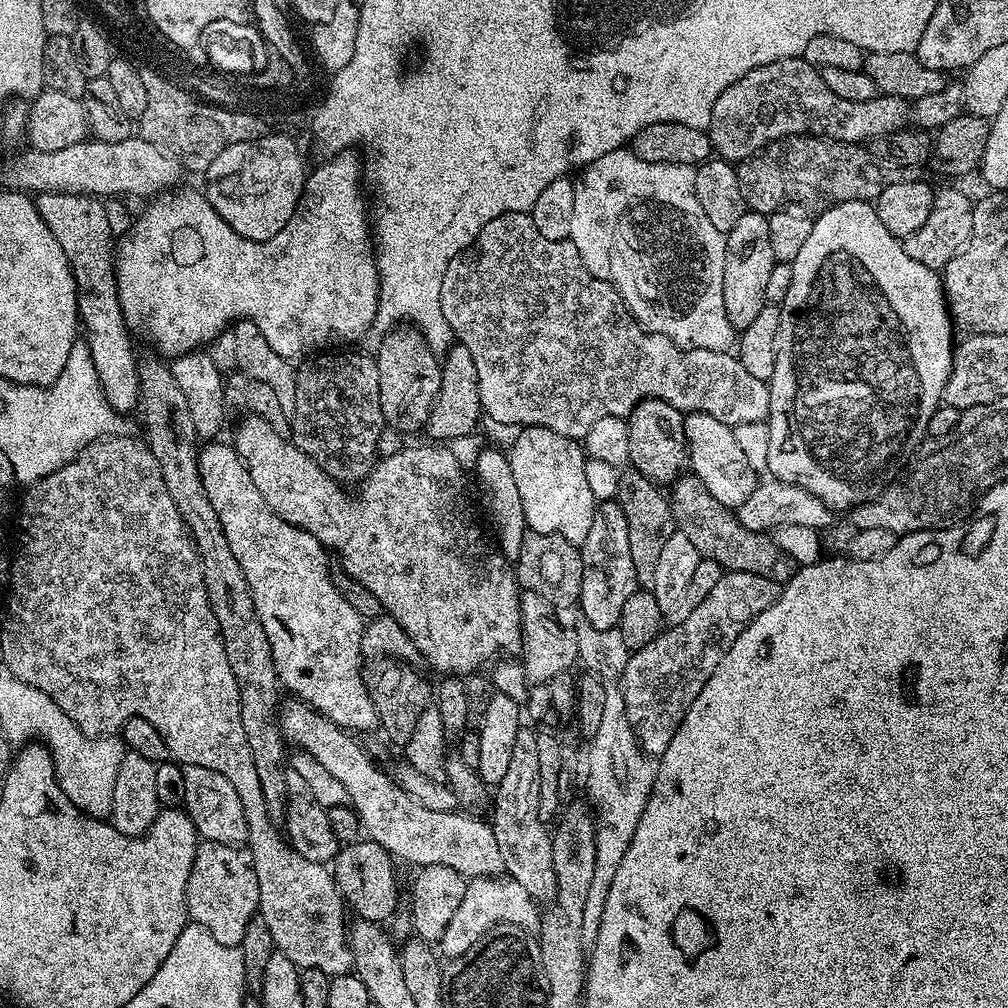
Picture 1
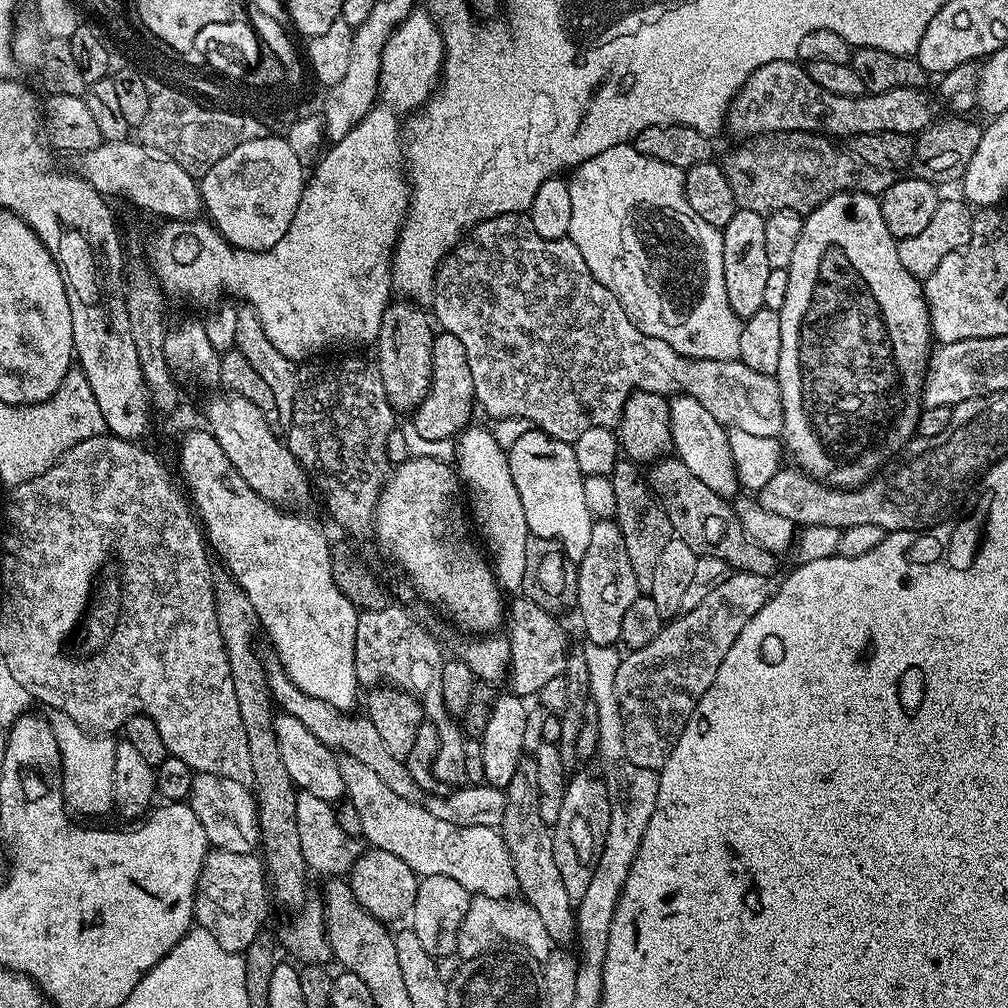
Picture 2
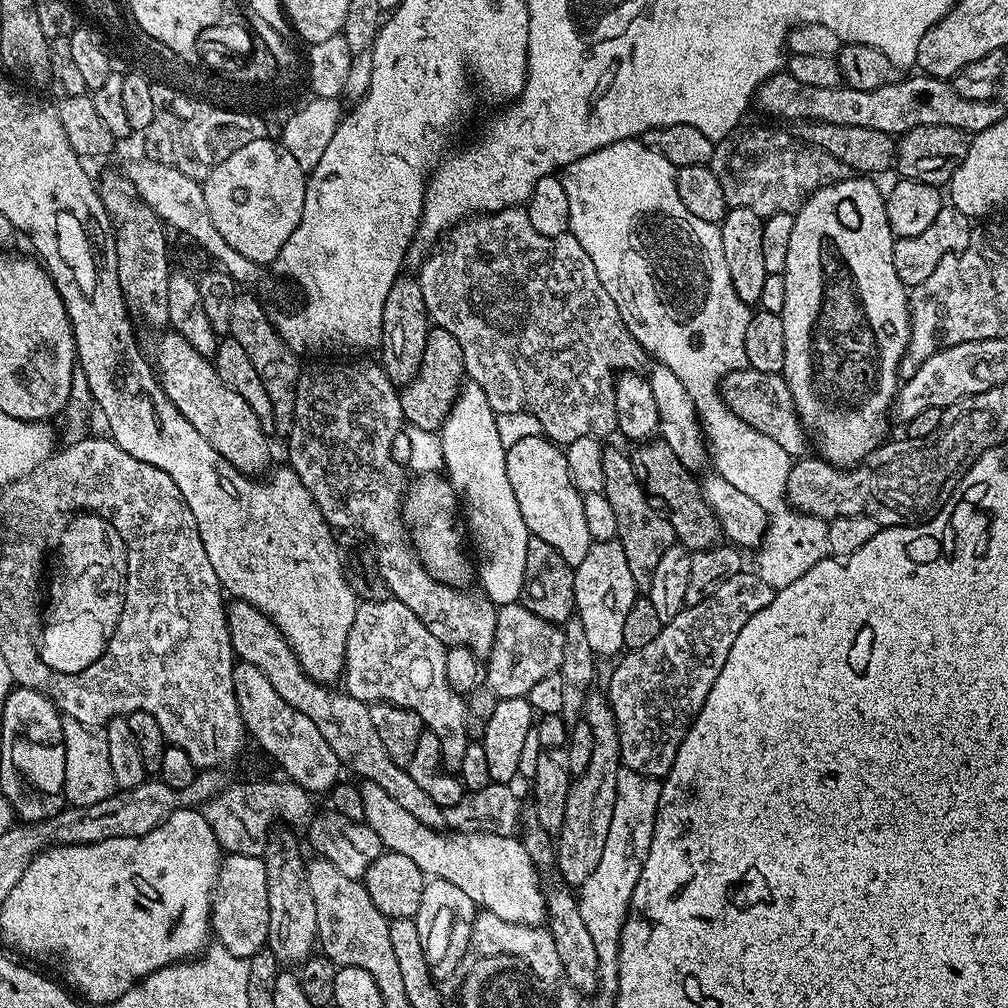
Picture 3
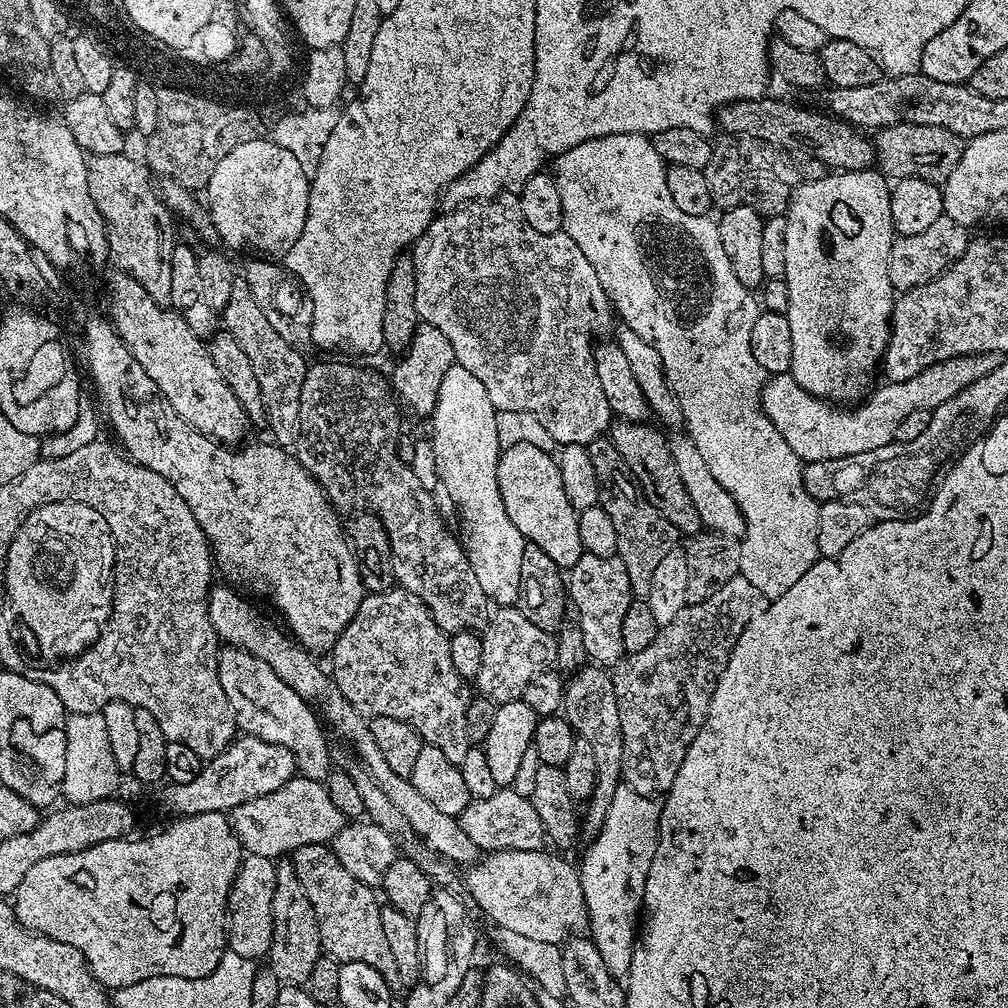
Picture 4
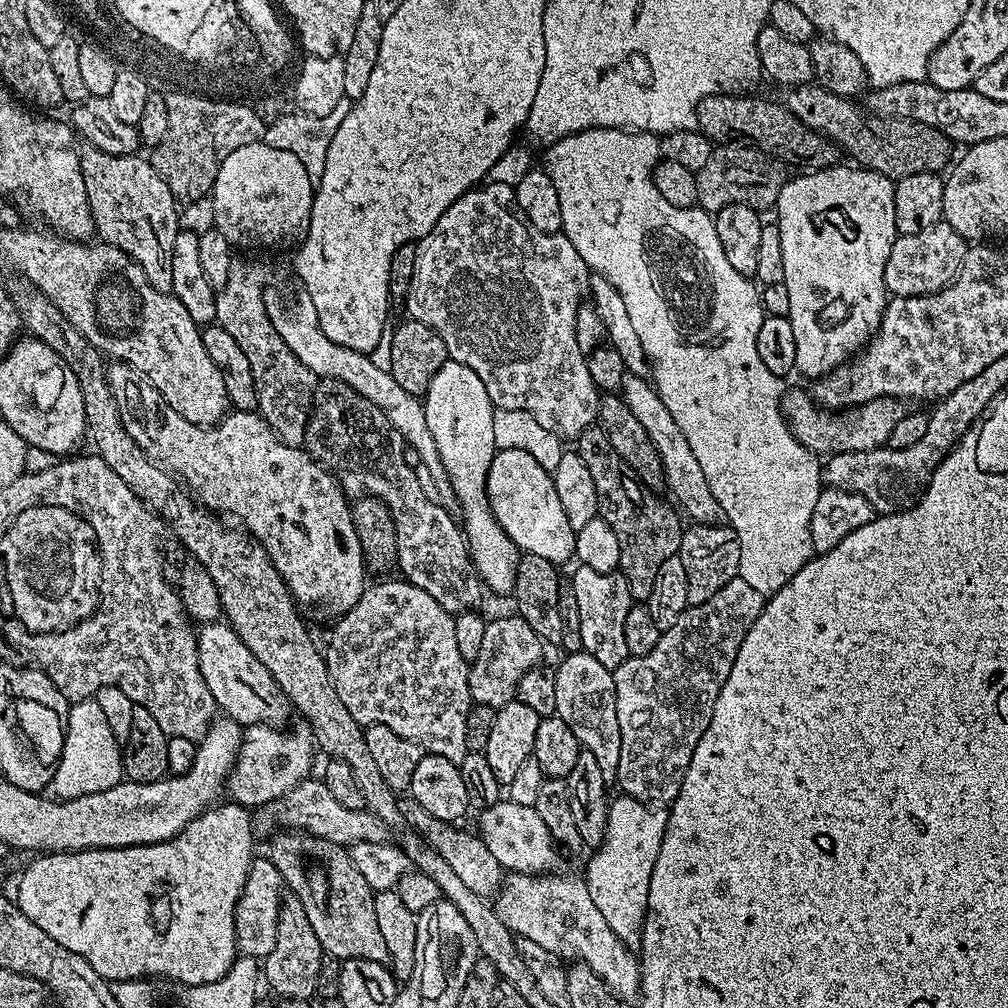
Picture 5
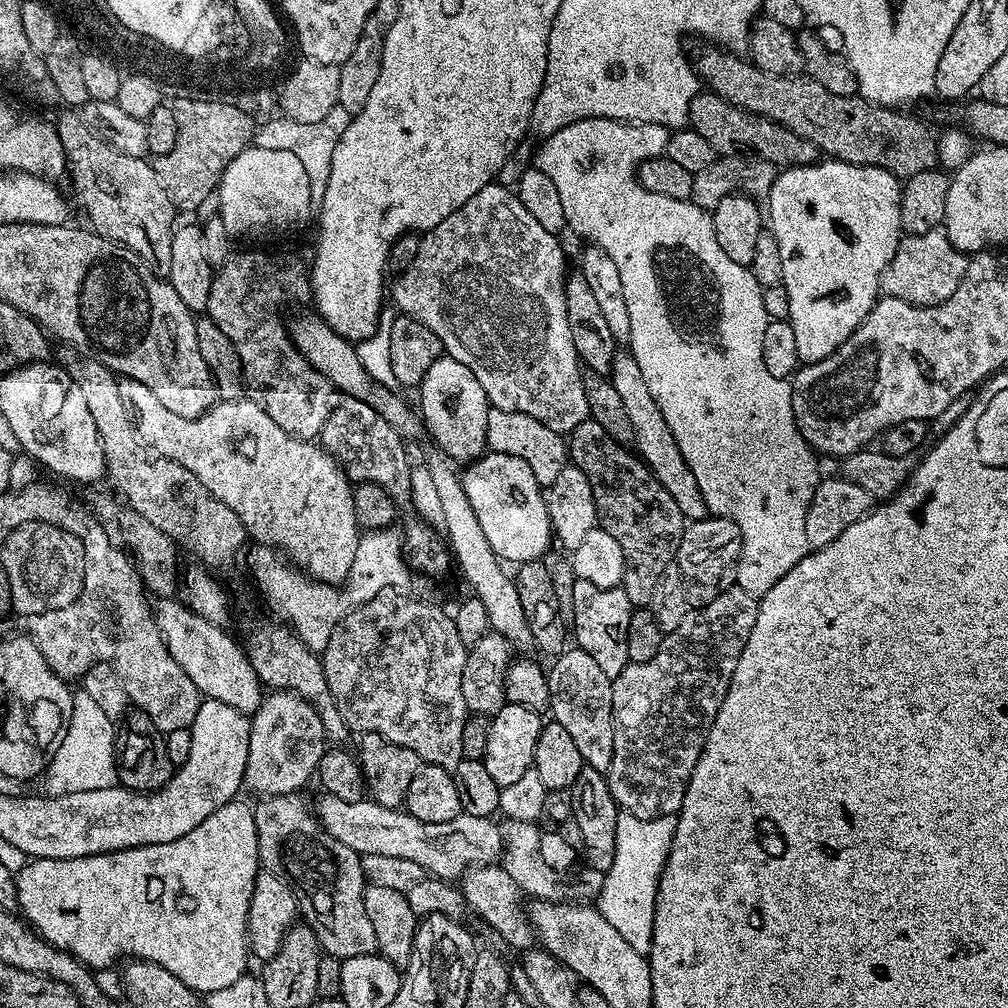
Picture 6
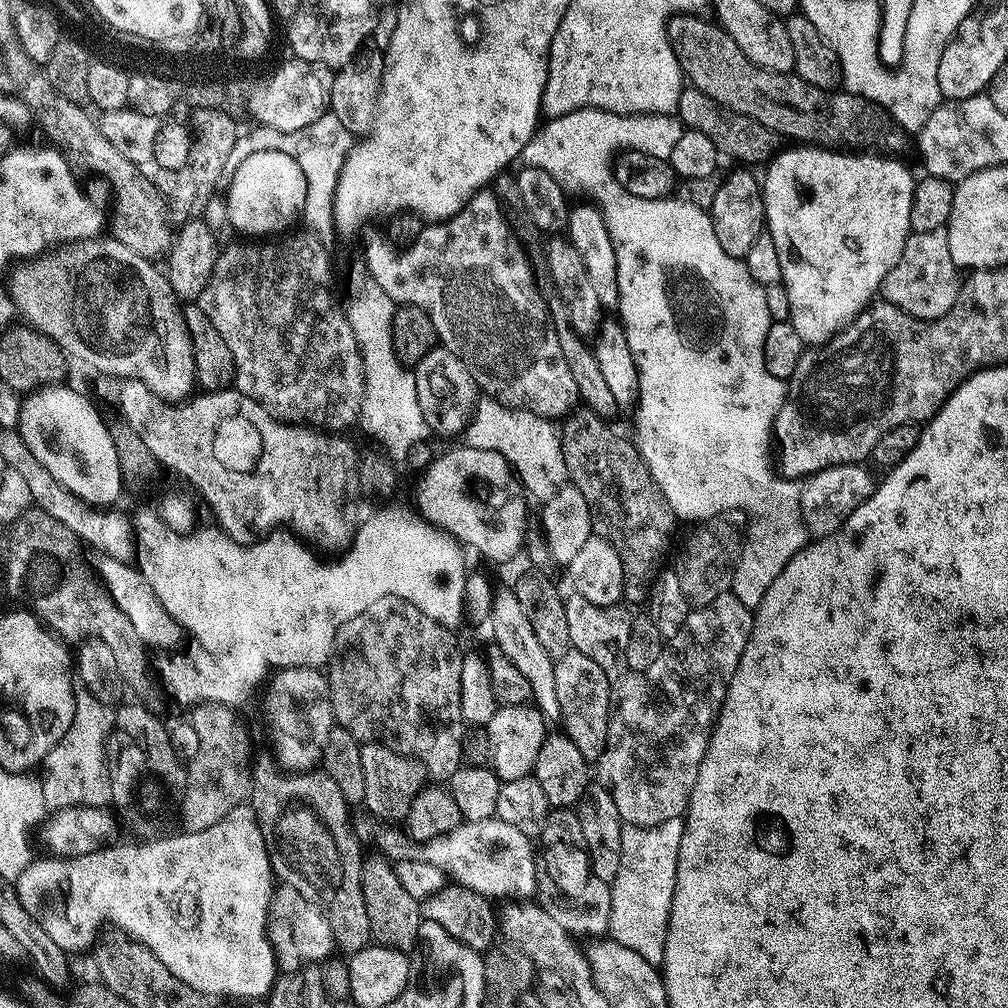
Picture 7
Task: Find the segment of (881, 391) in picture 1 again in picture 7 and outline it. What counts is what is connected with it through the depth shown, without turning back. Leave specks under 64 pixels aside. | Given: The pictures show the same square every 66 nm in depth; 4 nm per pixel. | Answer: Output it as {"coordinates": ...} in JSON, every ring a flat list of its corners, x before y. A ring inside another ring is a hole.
{"coordinates":[[794,146,794,149,777,153,767,165,768,173,762,176,764,194,764,219,766,231,774,238,774,247,778,250,778,262,782,262,782,283,790,294,790,314,788,320,798,330,798,338,806,346,823,346,848,327,861,312,873,303,879,293,882,282,890,270,902,258,902,246,906,246,906,238,912,232,910,226,910,206,914,198,916,180,912,172,900,160,891,160,888,156,872,156,876,154,853,154,848,150,821,150,816,146]]}

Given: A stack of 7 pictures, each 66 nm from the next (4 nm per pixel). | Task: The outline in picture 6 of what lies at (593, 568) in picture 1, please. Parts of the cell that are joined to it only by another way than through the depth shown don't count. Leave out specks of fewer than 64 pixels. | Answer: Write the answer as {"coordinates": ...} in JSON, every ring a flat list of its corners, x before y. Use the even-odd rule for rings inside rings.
{"coordinates":[[577,579,574,586,574,644,586,650,602,674,615,678,629,664,626,650,626,630,630,630,632,603,626,598,623,587,599,588,593,583]]}

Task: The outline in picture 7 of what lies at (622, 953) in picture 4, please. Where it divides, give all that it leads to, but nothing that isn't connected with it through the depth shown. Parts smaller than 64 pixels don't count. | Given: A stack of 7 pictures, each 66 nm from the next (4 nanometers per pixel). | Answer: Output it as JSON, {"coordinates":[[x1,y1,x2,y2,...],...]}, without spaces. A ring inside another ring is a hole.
{"coordinates":[[670,818,670,822,662,822,653,828,628,826,622,834,622,866,611,883,612,905,608,928,611,939,617,940,622,946,630,946,634,954,642,954,642,958,653,962,660,962,664,959,668,915,674,898,674,882,678,866,678,846,682,846,683,833,683,819]]}

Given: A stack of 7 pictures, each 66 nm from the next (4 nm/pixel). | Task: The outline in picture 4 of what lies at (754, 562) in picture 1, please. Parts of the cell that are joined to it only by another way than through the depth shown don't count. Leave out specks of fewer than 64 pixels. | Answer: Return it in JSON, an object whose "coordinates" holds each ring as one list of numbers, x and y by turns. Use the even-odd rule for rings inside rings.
{"coordinates":[[617,419,610,428,612,445,622,454,622,462,631,470,633,478,642,493,643,499,654,510,661,512,685,537,692,538,701,531,702,525,698,518,698,510,682,486,682,478,678,476,678,466,674,466,672,451,668,445,669,437,663,436,659,427,651,428,651,423,641,422,635,424,629,420]]}

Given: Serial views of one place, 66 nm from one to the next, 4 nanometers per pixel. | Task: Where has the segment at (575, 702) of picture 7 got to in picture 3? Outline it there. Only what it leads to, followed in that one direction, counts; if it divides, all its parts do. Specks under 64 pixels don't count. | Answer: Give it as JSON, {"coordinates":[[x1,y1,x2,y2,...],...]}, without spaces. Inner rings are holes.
{"coordinates":[[592,690,585,698,583,723,594,730,594,751,590,757,590,766,581,776,575,777,571,781,569,798,566,799,565,822,559,830,554,840,556,850,555,871,560,871,559,879,569,886,579,886,594,874,598,862,602,862,602,846,606,846,606,834,610,834,610,818,614,818,614,806,616,805,616,787,618,778,616,777,622,770,620,762,620,739,618,738,618,726,615,722,615,715,612,713,612,706,607,695,603,691]]}

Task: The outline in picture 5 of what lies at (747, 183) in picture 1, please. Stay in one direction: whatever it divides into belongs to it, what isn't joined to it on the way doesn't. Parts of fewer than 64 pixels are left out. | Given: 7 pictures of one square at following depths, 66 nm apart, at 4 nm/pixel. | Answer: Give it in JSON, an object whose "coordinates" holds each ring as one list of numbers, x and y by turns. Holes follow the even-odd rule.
{"coordinates":[[743,142,715,145,710,159,696,173,698,206,709,215,716,215,730,204,748,205,759,212,773,209,788,179,787,167,778,160]]}

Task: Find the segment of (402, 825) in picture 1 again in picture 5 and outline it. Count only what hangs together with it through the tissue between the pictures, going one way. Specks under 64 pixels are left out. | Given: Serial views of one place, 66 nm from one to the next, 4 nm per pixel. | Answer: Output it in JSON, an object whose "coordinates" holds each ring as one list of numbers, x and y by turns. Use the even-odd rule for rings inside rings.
{"coordinates":[[513,872,503,877,503,884,494,896,494,907,498,918,506,922,512,935,517,938,530,938,537,946,550,950,550,954,560,957,565,962,579,962,590,966,594,974,598,974,606,982,606,986,622,1001,635,1001,640,994,640,961,633,949,624,945,606,926,606,918,602,918,598,906,594,906,594,898,590,898,587,879,575,880,572,876,552,876,556,874,529,874]]}

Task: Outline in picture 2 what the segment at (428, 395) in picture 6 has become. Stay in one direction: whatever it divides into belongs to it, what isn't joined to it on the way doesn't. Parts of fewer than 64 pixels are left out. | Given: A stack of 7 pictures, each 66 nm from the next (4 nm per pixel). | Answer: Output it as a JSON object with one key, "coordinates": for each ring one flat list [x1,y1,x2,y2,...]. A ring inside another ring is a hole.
{"coordinates":[[469,425,457,441,456,469,468,494,470,516,486,544,500,587,507,593,515,593,523,587,526,570,526,542,531,536,522,511,522,500,510,475,507,451,494,441,491,429]]}

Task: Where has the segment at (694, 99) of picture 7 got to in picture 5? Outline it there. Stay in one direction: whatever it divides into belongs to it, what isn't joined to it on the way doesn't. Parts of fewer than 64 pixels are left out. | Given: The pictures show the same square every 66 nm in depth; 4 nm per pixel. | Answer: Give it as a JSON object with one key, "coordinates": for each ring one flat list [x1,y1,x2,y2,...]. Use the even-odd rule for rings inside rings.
{"coordinates":[[717,94,710,98,702,98,702,102,696,108,698,129,712,141,713,145,743,142,780,161,785,166,797,164,800,167,797,169,800,170,830,168,841,163,842,153,840,149,823,132,815,132,810,126,803,124,789,108,784,107,783,103,776,102,774,104,770,100,755,100,754,97,748,95,752,94]]}

